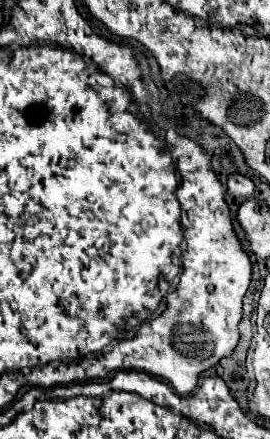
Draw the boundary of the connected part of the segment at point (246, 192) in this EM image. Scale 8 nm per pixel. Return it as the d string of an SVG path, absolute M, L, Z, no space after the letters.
M234 172L228 176L228 194L234 198L250 198L254 196L254 184L250 178Z

